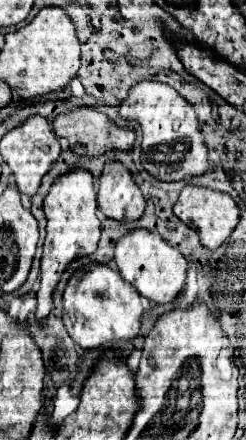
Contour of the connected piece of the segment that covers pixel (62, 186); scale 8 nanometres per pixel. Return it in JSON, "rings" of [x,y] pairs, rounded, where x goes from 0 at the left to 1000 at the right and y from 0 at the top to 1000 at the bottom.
{"rings":[[[301,380],[276,393],[252,393],[220,407],[203,439],[179,452],[179,484],[195,498],[187,511],[187,548],[171,580],[171,643],[146,666],[154,675],[154,725],[187,725],[211,707],[211,661],[244,639],[260,607],[333,580],[374,580],[398,561],[407,543],[407,498],[398,498],[398,461],[390,461],[390,420],[366,389],[333,380]]]}

